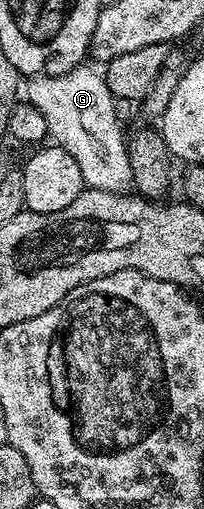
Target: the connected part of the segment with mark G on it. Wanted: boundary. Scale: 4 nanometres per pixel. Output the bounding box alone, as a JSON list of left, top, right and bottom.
[28,67,133,193]

